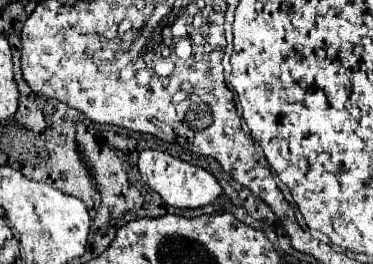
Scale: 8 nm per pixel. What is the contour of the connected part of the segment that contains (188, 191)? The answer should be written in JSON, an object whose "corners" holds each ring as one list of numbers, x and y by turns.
{"corners":[[159,150,141,152,137,168,141,172,143,182,151,190,155,190,167,206,173,206,173,208,199,208,199,206,213,202,221,194,221,186,213,174,209,174,207,170,203,170,199,166,173,158,167,152,159,152]]}

